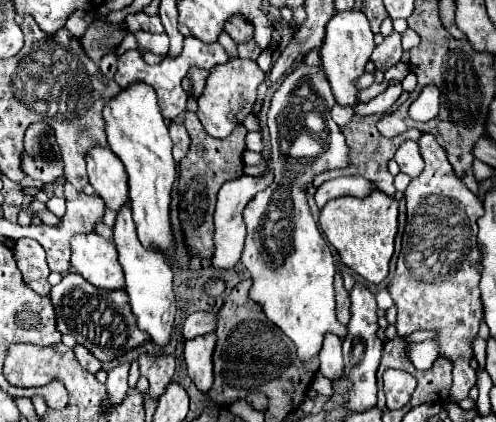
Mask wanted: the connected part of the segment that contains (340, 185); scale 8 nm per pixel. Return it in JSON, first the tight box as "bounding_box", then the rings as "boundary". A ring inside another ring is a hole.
{"bounding_box":[314,176,376,208],"boundary":[[[344,176],[344,178],[334,178],[334,180],[324,182],[316,190],[314,198],[316,198],[318,208],[324,208],[326,202],[330,202],[332,198],[340,198],[340,196],[364,198],[374,190],[376,190],[376,186],[370,184],[368,180],[362,180],[362,176]]]}

